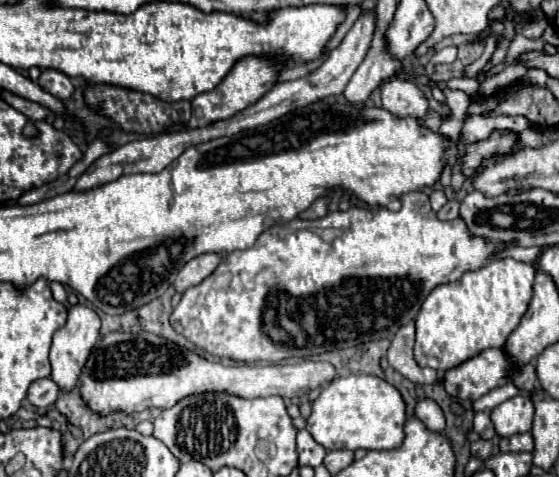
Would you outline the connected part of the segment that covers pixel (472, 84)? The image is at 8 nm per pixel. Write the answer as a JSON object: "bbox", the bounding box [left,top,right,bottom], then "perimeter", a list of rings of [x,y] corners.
{"bbox":[435,78,479,96],"perimeter":[[[454,78],[448,82],[435,82],[440,89],[450,88],[464,91],[468,96],[473,96],[478,93],[479,82],[475,78]]]}

